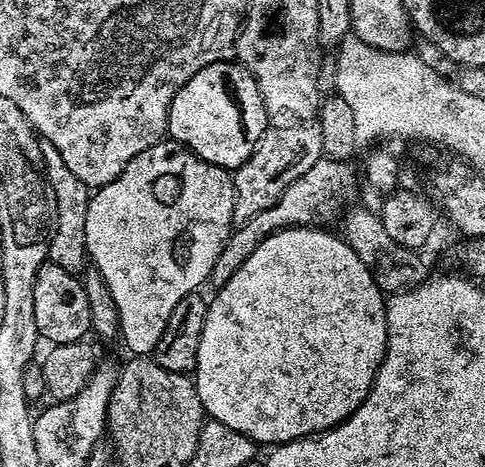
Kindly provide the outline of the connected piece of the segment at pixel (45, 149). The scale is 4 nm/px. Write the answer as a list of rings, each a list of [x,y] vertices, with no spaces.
[[[40,140],[40,159],[54,205],[55,228],[48,242],[47,263],[57,264],[62,266],[62,270],[76,274],[85,267],[88,254],[84,245],[84,227],[86,226],[86,210],[92,201],[92,192],[88,184],[82,182],[78,174],[70,171],[70,166],[66,166],[66,162],[62,162],[62,154],[58,154],[58,150],[49,140]]]

